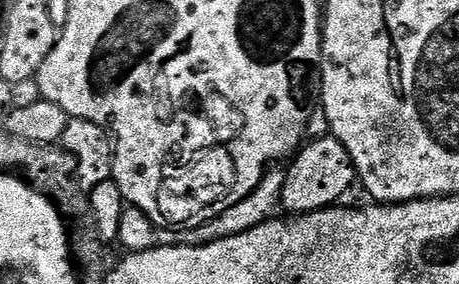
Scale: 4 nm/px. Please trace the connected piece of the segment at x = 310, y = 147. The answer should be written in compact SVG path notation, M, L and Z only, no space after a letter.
M324 134L320 140L315 140L312 144L304 143L286 165L283 189L279 198L282 211L287 211L284 213L291 216L304 216L338 205L342 201L339 199L350 190L351 183L354 185L356 180L355 167L345 146L341 146L341 142L334 136Z

